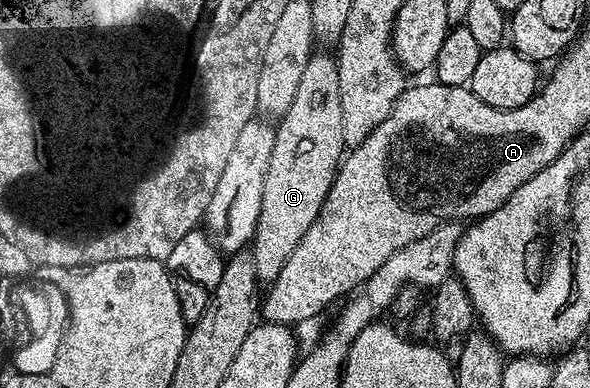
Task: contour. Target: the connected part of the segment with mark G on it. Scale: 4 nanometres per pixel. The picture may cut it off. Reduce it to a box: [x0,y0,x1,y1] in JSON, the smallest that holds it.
[249,50,345,285]

